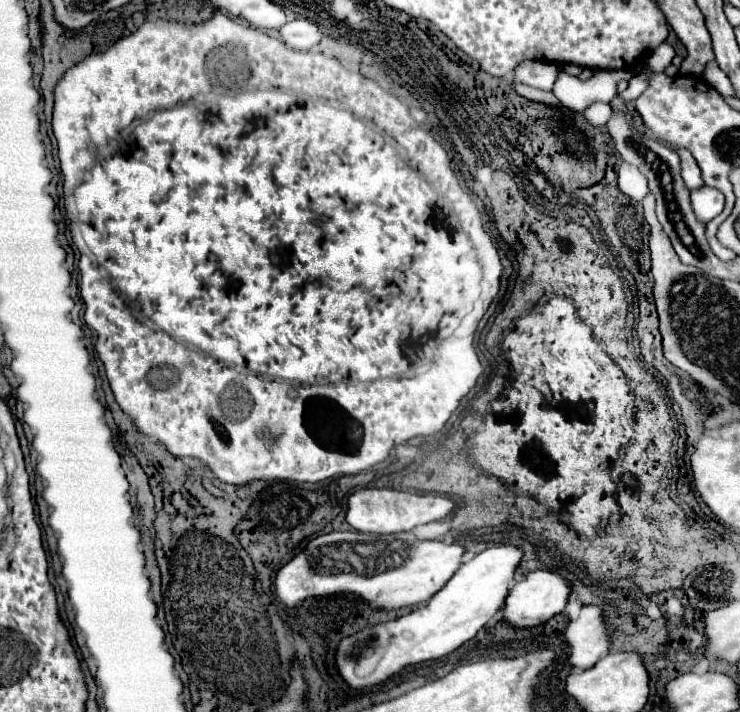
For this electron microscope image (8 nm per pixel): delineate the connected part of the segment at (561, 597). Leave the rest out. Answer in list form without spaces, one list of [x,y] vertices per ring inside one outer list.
[[[545,570],[529,572],[523,580],[519,580],[507,594],[503,608],[499,608],[499,620],[513,628],[533,628],[547,622],[551,616],[565,610],[569,596],[569,582],[561,576]]]

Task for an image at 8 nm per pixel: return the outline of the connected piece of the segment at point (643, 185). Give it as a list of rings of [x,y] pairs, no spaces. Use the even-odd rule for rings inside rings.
[[[621,164],[617,186],[633,202],[641,202],[649,192],[645,176],[635,166],[629,166],[629,164]]]

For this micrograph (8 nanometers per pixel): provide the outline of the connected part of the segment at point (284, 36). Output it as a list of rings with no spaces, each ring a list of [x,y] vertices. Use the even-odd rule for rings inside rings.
[[[293,20],[293,22],[287,22],[283,28],[277,30],[281,40],[289,46],[289,48],[295,48],[295,50],[311,50],[319,44],[321,40],[321,32],[319,28],[311,22],[311,20]]]

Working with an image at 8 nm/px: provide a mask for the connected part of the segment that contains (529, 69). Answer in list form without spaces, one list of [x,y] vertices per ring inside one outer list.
[[[521,62],[519,68],[515,68],[515,78],[529,86],[535,86],[539,90],[551,90],[555,80],[557,80],[559,68],[555,64],[547,64],[547,62]]]

